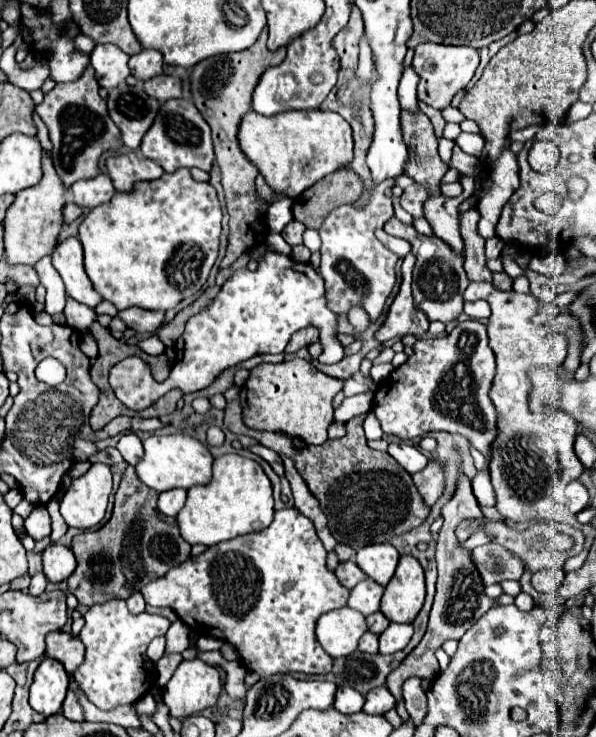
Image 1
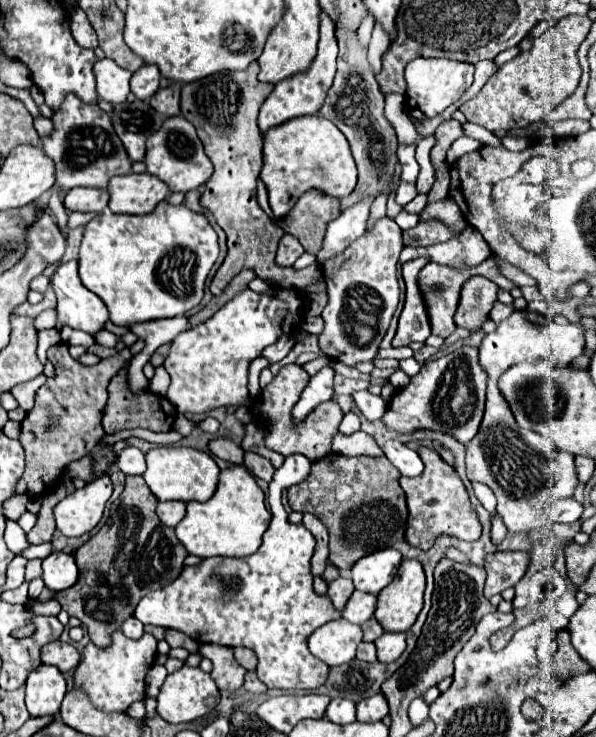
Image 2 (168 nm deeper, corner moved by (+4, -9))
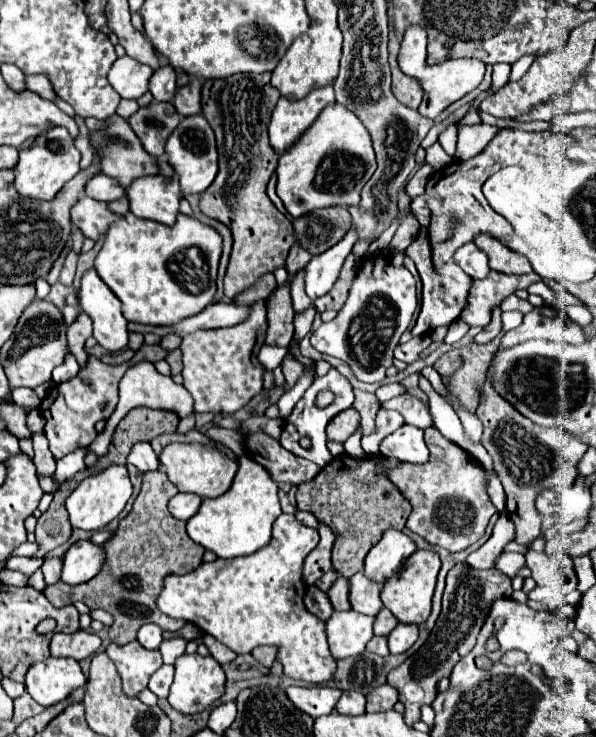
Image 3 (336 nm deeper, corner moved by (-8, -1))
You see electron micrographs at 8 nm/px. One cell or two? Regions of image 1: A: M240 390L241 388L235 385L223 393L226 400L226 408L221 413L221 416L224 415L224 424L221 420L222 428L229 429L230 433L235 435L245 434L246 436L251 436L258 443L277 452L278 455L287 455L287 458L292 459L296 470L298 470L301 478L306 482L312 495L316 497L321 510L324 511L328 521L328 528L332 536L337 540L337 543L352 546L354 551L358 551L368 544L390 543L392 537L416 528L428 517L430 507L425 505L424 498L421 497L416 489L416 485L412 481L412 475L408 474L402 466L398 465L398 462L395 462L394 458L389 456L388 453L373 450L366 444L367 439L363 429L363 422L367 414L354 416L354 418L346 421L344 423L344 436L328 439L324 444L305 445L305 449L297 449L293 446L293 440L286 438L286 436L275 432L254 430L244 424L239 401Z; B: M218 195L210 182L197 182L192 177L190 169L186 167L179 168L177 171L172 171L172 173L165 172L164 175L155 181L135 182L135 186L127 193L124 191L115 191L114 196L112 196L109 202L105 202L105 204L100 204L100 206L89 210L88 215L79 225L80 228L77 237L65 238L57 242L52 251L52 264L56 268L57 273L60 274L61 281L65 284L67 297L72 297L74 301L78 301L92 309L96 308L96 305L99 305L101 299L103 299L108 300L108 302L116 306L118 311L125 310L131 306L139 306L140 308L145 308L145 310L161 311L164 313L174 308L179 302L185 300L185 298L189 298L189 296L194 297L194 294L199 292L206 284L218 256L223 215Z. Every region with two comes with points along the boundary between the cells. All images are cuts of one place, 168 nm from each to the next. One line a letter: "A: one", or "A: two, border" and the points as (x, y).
A: one
B: two, border (77, 237), (82, 247), (84, 271), (93, 289), (101, 298)

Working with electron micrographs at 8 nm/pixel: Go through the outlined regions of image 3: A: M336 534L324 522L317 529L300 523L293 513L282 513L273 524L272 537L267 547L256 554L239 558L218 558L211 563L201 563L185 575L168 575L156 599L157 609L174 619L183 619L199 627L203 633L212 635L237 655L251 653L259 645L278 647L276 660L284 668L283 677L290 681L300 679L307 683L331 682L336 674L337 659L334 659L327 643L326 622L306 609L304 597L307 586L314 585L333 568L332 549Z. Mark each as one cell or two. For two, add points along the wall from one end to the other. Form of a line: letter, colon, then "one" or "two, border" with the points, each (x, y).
A: two, border (317, 528), (318, 541), (303, 559), (302, 564), (302, 577), (307, 585)

